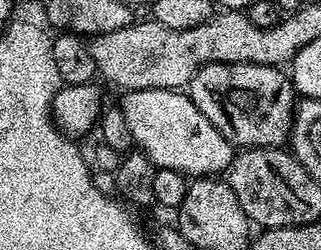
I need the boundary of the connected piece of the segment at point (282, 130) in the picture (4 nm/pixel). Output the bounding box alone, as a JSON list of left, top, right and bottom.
[186,64,298,148]

